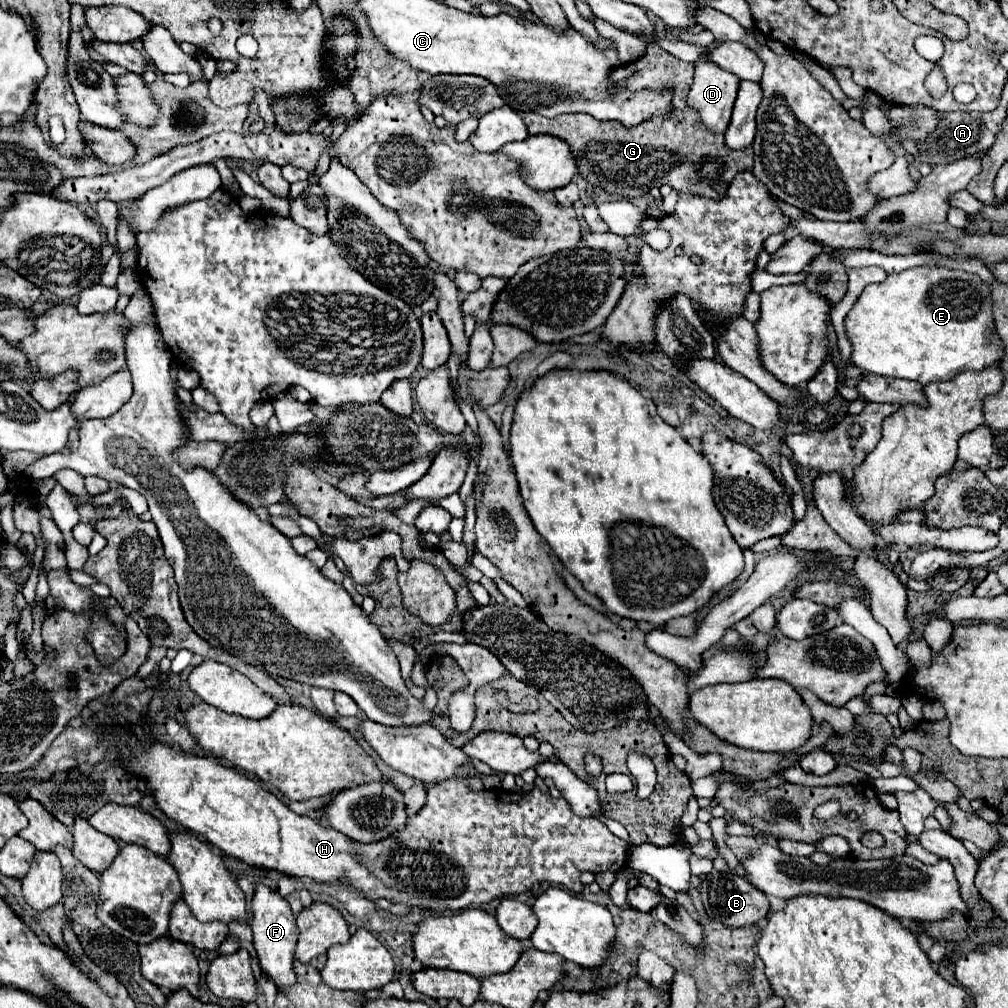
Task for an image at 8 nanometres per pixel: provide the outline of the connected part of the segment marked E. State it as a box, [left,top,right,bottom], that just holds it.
[844,265,1002,385]

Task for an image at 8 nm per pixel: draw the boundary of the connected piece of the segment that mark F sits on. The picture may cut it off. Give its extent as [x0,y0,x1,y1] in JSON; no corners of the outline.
[250,883,298,989]

